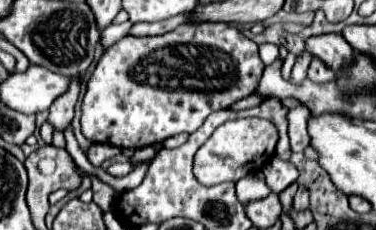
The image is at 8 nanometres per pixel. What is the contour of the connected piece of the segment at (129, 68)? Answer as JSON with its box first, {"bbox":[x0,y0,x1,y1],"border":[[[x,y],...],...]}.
{"bbox":[80,24,264,148],"border":[[[182,24],[178,28],[174,28],[172,32],[168,34],[162,34],[162,36],[148,36],[148,38],[132,38],[132,36],[126,36],[122,40],[118,40],[114,46],[110,46],[102,58],[98,60],[90,80],[88,80],[88,86],[86,86],[86,94],[82,98],[82,116],[80,116],[80,128],[82,128],[82,134],[92,142],[92,144],[110,144],[110,146],[118,146],[118,148],[144,148],[144,146],[152,146],[152,144],[158,144],[158,142],[164,142],[166,138],[174,136],[174,134],[180,134],[180,132],[186,132],[186,134],[192,134],[194,130],[198,130],[204,120],[210,116],[210,112],[216,112],[216,110],[222,110],[222,108],[228,108],[230,104],[234,104],[236,100],[244,98],[244,96],[250,96],[254,92],[254,88],[258,88],[258,80],[264,72],[264,64],[258,56],[258,46],[246,38],[244,34],[240,34],[240,30],[234,26],[234,24]]]}

